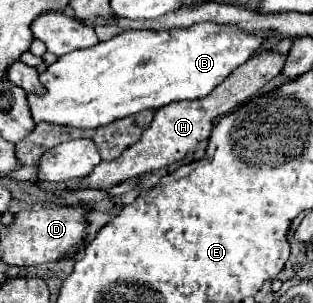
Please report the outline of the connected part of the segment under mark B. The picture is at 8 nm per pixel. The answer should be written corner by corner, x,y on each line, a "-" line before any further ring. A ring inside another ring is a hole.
196,23
196,27
184,31
124,31
110,41
72,51
68,55
62,55
56,63
48,65
48,69
40,75
40,83
46,91
42,95
26,95
28,107
36,125
46,121
52,125
96,129
146,109
160,109
174,101
202,99
236,67
246,63
252,53
258,51
266,35
268,33
244,35
244,31
240,31
238,27
220,27
218,23

